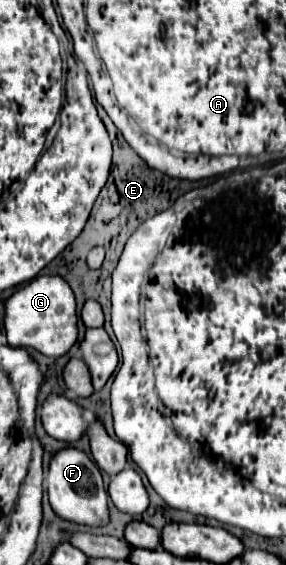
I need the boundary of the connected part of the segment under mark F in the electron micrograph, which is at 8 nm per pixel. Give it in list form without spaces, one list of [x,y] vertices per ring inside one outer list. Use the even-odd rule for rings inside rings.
[[[77,448],[59,450],[53,456],[47,472],[47,494],[55,514],[67,522],[91,528],[109,524],[109,496],[103,488],[101,470],[85,452]]]

